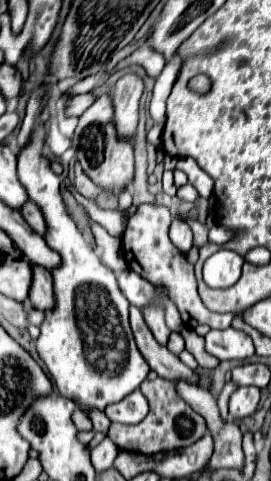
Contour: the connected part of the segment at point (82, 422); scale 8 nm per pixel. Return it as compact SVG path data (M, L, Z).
M76 409L72 414L72 420L79 431L90 431L93 428L90 418L79 409Z

